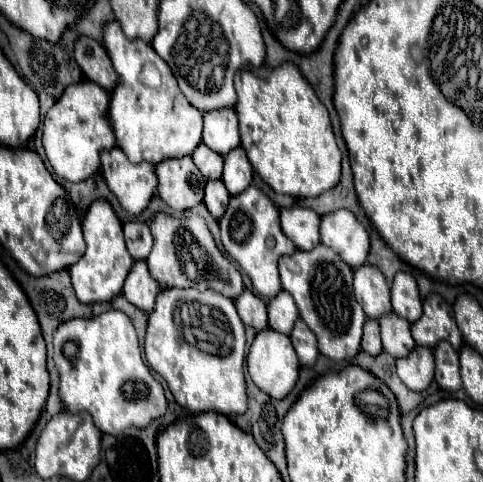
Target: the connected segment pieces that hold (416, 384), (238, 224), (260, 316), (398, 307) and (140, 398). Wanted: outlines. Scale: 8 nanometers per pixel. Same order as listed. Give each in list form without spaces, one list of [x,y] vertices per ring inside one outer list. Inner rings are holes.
[[[417,346],[407,358],[399,358],[397,376],[411,390],[425,390],[433,380],[433,350]]]
[[[249,186],[239,196],[233,196],[223,218],[219,220],[219,228],[223,248],[227,250],[231,260],[237,262],[241,270],[251,278],[255,292],[267,300],[271,300],[271,296],[277,296],[281,292],[277,260],[281,254],[295,252],[297,246],[281,232],[279,208],[269,200],[269,196],[263,194],[257,186]]]
[[[245,290],[235,300],[235,308],[237,308],[245,326],[253,326],[257,332],[267,328],[267,304],[253,292]]]
[[[397,272],[391,284],[393,312],[407,322],[415,322],[421,318],[421,296],[417,290],[417,282],[411,274]]]
[[[107,310],[95,318],[73,318],[65,324],[61,324],[53,336],[55,354],[53,360],[59,370],[61,386],[59,396],[65,404],[65,408],[73,414],[85,410],[93,416],[97,428],[103,434],[119,434],[129,426],[145,428],[155,418],[161,418],[167,410],[163,386],[153,378],[151,370],[145,366],[141,358],[141,348],[137,340],[135,326],[131,318],[121,310]]]

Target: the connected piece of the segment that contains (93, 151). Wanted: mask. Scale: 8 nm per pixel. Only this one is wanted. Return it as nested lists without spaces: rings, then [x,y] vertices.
[[[91,80],[69,84],[63,96],[45,114],[43,146],[47,158],[53,172],[69,182],[81,182],[97,174],[101,168],[101,150],[115,148],[115,144],[115,132],[109,122],[109,92]]]

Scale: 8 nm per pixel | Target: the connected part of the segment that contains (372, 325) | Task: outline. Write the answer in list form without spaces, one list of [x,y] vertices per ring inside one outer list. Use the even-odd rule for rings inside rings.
[[[367,320],[365,322],[365,332],[363,332],[363,342],[361,348],[371,354],[377,356],[383,348],[381,348],[381,336],[379,336],[379,322],[377,320]]]

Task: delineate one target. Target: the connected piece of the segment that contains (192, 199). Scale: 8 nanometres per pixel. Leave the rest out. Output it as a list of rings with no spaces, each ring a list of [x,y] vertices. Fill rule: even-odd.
[[[191,156],[167,158],[155,166],[159,178],[159,196],[177,212],[189,210],[203,202],[207,180],[201,176]]]

